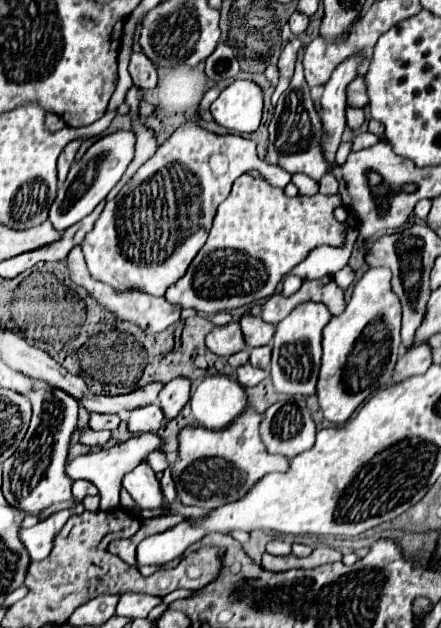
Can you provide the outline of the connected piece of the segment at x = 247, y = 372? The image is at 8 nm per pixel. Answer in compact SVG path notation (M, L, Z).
M250 363L242 365L236 369L236 375L238 375L238 383L242 387L254 387L258 385L262 379L266 379L270 373L264 371L264 369L258 369L258 367L252 367Z

